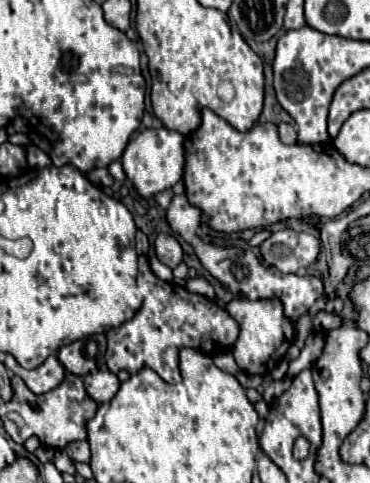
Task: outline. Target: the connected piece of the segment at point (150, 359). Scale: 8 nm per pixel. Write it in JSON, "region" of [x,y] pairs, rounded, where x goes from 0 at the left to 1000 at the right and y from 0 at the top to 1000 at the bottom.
{"region":[[[395,532],[373,536],[373,598],[389,607],[373,648],[351,665],[335,665],[324,677],[308,677],[286,689],[286,756],[303,772],[319,772],[324,764],[368,772],[389,760],[405,760],[449,793],[481,793],[481,727],[492,718],[535,723],[568,739],[627,727],[627,714],[643,698],[643,669],[622,656],[622,648],[595,640],[551,611],[514,607],[497,594],[427,578],[405,561]]]}

